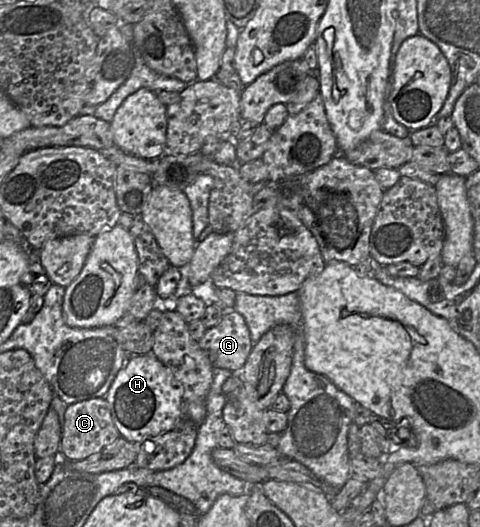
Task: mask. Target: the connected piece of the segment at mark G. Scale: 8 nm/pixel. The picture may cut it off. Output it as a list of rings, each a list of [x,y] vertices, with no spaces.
[[[235,311],[223,315],[217,326],[207,329],[198,344],[214,368],[231,372],[242,370],[253,347],[246,321]]]

